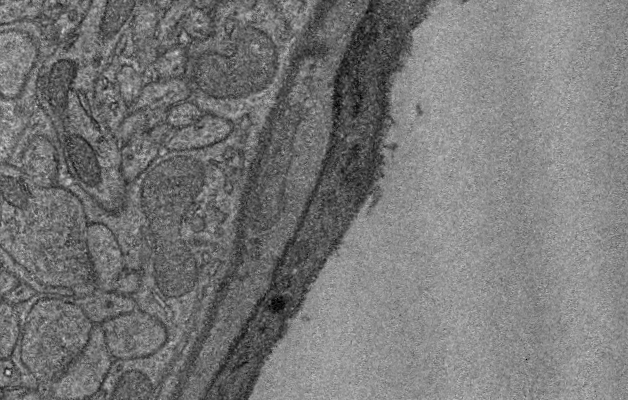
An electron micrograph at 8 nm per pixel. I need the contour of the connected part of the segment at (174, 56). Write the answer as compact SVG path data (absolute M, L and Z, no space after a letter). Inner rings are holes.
M180 44L160 54L142 74L146 81L182 77L186 60L186 46Z

